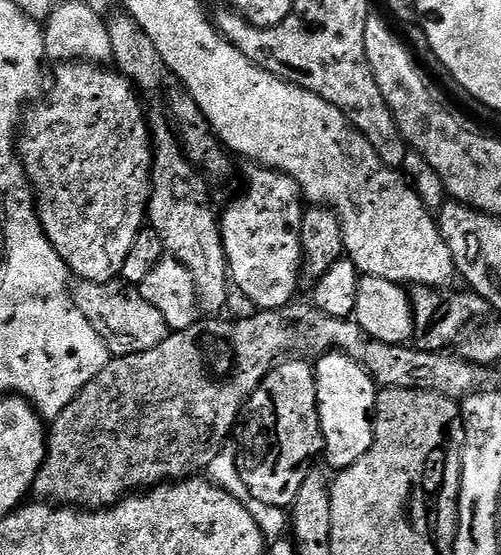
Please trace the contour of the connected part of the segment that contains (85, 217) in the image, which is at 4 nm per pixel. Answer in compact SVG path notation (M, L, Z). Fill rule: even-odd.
M65 61L56 64L54 68L55 82L52 83L51 90L49 90L50 85L46 90L46 93L48 92L47 98L45 98L45 93L42 99L36 100L22 114L21 136L17 141L19 161L23 164L23 170L27 172L27 180L30 181L35 194L39 221L43 225L45 235L51 246L57 251L57 255L61 255L61 259L67 264L68 270L81 281L92 281L93 283L113 281L122 274L125 258L129 255L129 247L133 247L133 239L137 239L137 235L145 228L147 221L147 203L151 200L151 130L149 117L146 112L143 114L143 105L139 102L140 94L135 86L114 68L104 67L102 64L89 61Z

